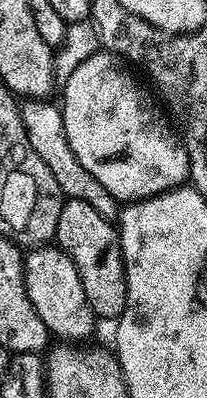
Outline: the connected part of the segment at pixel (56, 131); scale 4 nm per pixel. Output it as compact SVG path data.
M28 98L19 105L22 126L26 130L26 138L30 138L30 146L34 146L34 154L38 154L38 158L42 158L46 166L50 166L54 182L58 182L67 199L90 202L90 206L94 206L98 214L109 218L115 217L118 202L112 197L110 190L106 190L106 186L102 186L102 182L98 182L98 178L94 178L94 174L90 174L90 170L86 170L86 166L82 166L78 158L74 158L74 150L70 150L66 138L63 111L57 105L55 108L50 101L48 98Z

